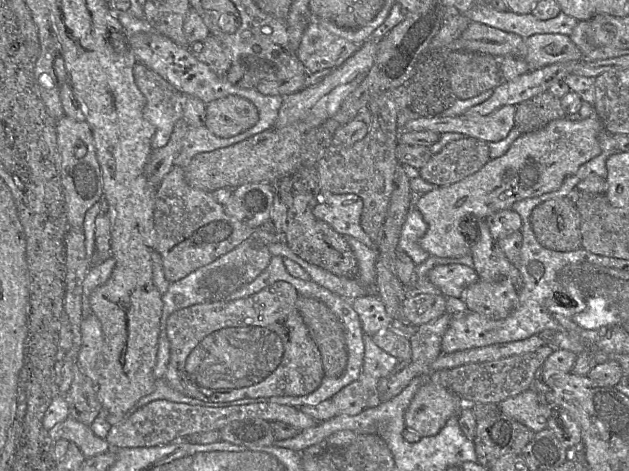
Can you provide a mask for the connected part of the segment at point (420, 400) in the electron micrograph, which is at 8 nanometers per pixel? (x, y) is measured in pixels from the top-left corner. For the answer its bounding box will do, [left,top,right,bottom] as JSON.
[404,381,464,437]

